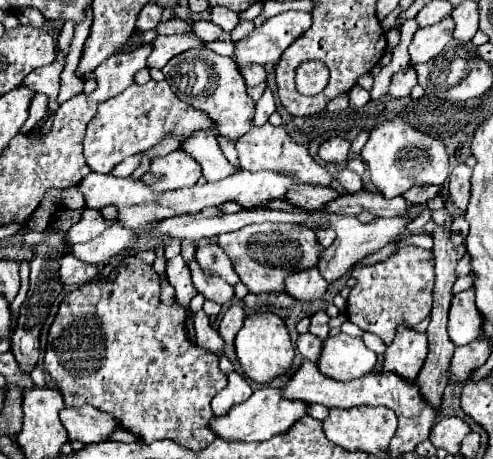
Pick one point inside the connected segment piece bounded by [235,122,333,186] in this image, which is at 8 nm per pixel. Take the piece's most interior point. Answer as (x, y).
(266, 147)

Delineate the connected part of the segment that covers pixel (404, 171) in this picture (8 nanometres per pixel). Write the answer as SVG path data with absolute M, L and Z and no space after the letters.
M401 118L385 120L369 132L369 140L361 150L361 158L369 168L373 186L387 198L401 196L415 184L441 186L449 176L449 156L445 144L425 132L415 130Z

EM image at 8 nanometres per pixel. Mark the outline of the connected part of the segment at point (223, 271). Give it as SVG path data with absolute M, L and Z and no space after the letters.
M215 236L211 240L199 240L197 244L197 252L195 258L201 264L203 272L209 276L219 276L225 282L229 282L231 286L235 286L239 282L239 276L235 274L231 260L227 258L227 254L215 244Z

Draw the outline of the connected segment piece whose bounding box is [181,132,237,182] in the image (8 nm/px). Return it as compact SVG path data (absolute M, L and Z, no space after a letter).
M193 132L181 142L181 148L201 164L207 182L217 182L237 172L235 166L225 160L213 132Z

